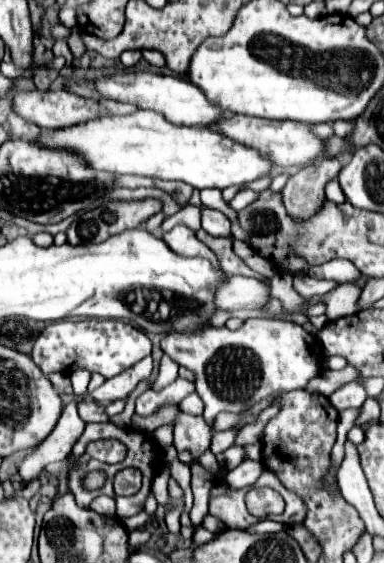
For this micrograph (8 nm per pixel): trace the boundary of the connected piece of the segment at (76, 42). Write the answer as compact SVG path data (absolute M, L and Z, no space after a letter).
M73 27L71 29L71 35L69 35L69 47L71 47L71 53L75 55L75 57L81 57L83 53L85 53L85 43L83 43L83 39L81 39L81 35L79 35L79 29L77 27Z

